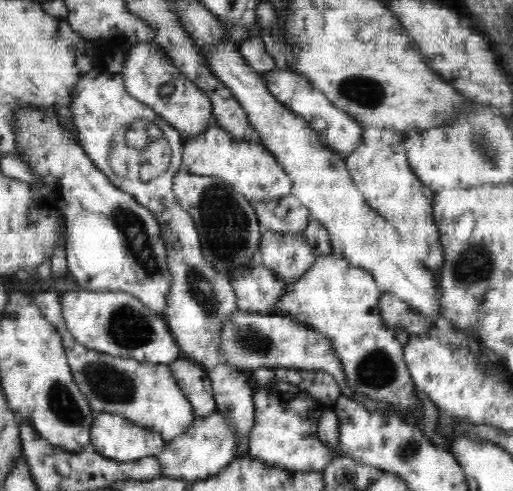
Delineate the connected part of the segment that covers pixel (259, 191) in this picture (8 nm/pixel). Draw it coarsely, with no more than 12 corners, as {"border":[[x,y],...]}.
{"border":[[214,118],[184,140],[187,172],[226,180],[252,204],[291,195],[261,142]]}

